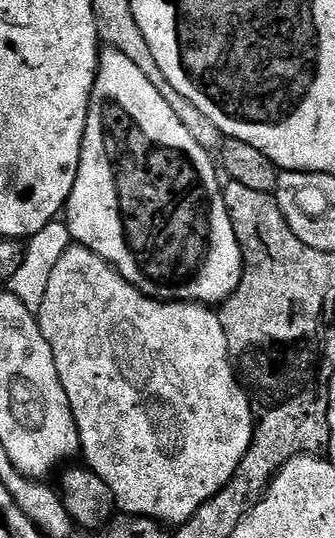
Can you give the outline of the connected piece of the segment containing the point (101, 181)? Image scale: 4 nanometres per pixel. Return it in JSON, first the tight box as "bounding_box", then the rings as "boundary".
{"bounding_box":[64,48,242,307],"boundary":[[[103,48],[98,55],[98,74],[90,96],[88,123],[84,131],[78,178],[64,210],[64,220],[71,238],[77,244],[83,245],[85,249],[91,249],[96,255],[100,255],[100,259],[104,259],[109,265],[113,265],[115,271],[128,283],[132,283],[132,287],[139,289],[145,297],[155,297],[158,301],[193,301],[207,307],[214,307],[227,301],[232,291],[236,291],[242,278],[242,248],[236,239],[236,231],[232,227],[228,207],[224,207],[222,194],[224,185],[223,182],[218,182],[219,166],[215,158],[213,161],[210,157],[213,157],[211,150],[200,147],[200,143],[192,139],[188,127],[184,127],[184,123],[176,119],[176,111],[168,107],[164,95],[160,95],[160,91],[152,87],[148,75],[144,75],[144,71],[140,71],[140,67],[136,67],[136,63],[132,63],[132,59],[128,59],[128,55],[124,55],[119,49]]]}

